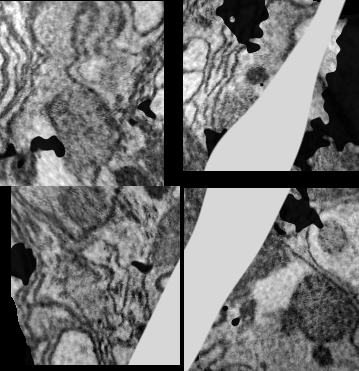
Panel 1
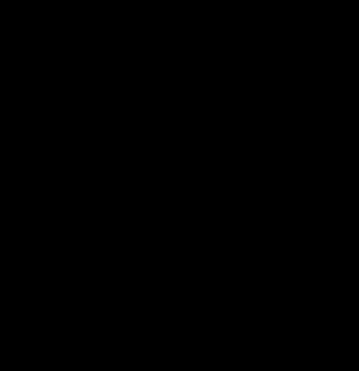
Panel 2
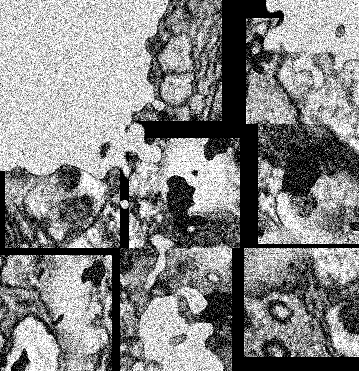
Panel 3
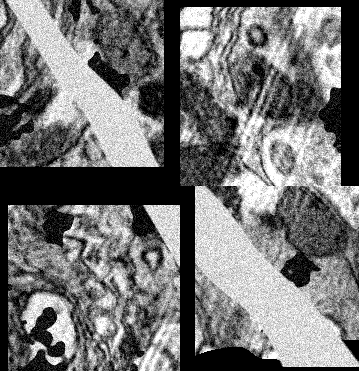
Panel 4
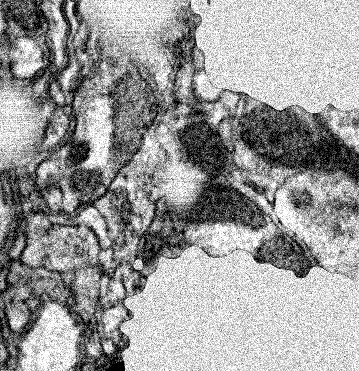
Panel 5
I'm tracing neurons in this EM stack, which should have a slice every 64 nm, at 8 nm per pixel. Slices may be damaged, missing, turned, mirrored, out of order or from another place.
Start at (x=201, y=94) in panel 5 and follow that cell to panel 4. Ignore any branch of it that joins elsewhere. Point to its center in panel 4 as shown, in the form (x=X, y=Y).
(x=195, y=43)

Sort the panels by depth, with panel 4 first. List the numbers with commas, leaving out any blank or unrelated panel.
4, 1, 3, 5

